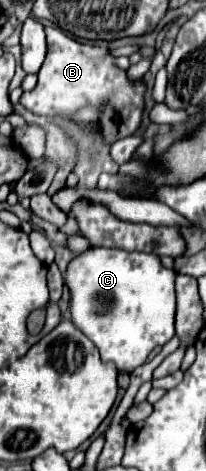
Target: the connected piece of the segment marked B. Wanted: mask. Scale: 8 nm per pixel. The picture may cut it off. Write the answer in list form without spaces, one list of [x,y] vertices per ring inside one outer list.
[[[46,26],[46,60],[38,72],[38,86],[32,92],[24,92],[20,104],[36,114],[74,114],[86,104],[106,102],[100,118],[92,126],[82,126],[82,132],[94,132],[102,136],[108,144],[114,144],[120,138],[134,134],[140,128],[144,116],[144,82],[130,82],[126,72],[114,66],[114,58],[108,54],[108,48],[80,44],[74,38],[66,36],[56,26]]]

